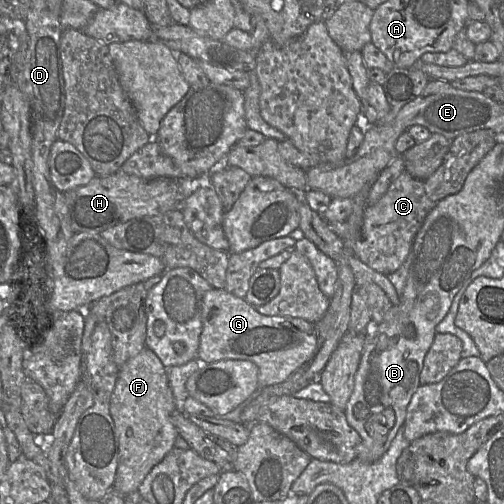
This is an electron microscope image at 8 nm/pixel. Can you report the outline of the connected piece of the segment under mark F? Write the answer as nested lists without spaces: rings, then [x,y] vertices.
[[[148,347],[130,358],[119,370],[110,398],[110,415],[119,437],[118,467],[113,492],[121,496],[137,491],[154,466],[163,460],[179,435],[171,421],[172,413],[181,408],[172,394],[166,367]]]

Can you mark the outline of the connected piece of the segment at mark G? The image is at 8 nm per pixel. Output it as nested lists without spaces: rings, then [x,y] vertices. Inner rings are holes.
[[[225,289],[207,291],[203,298],[203,328],[198,359],[212,363],[225,359],[247,360],[258,367],[260,388],[285,381],[312,356],[317,345],[316,325],[291,316],[267,316]]]

